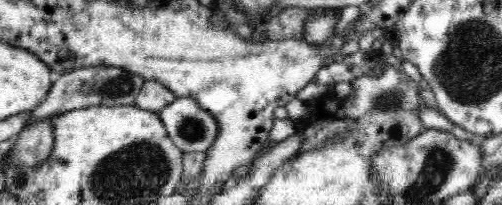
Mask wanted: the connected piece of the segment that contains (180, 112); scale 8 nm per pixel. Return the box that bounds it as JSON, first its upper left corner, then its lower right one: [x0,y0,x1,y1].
[158,97,219,152]

